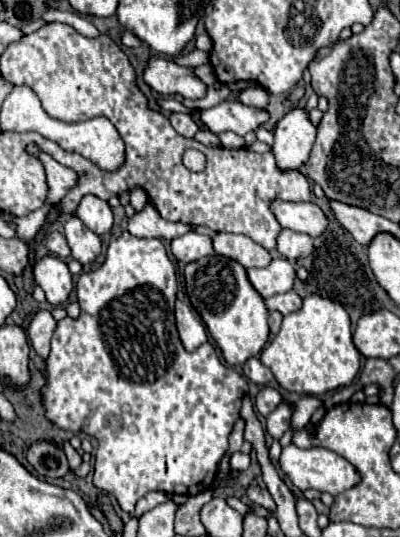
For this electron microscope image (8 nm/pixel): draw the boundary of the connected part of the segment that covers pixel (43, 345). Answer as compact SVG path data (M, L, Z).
M39 310L39 312L35 314L35 318L31 320L31 326L29 326L27 334L29 334L31 346L35 348L37 354L45 354L45 356L49 354L49 350L51 350L49 342L51 342L55 324L57 324L57 322L55 322L55 318L51 316L49 310Z

